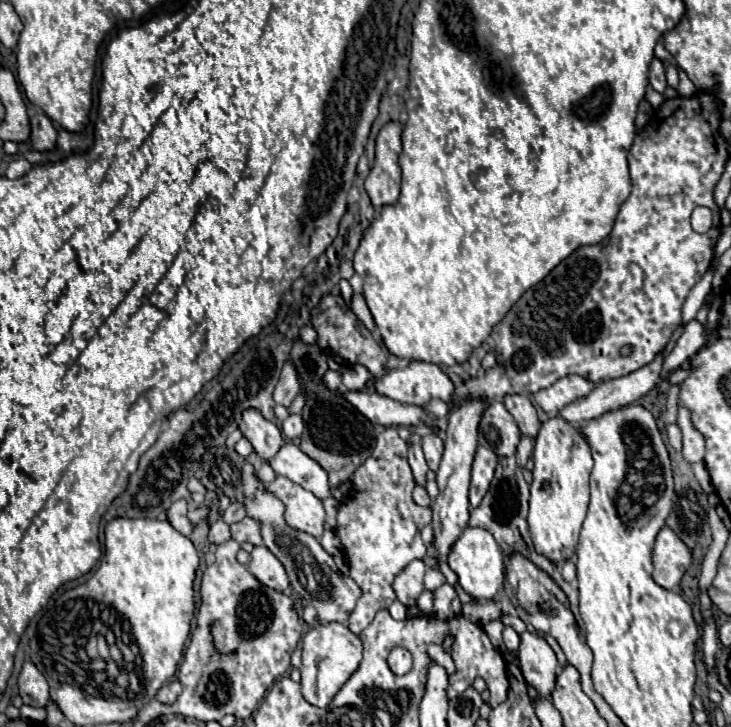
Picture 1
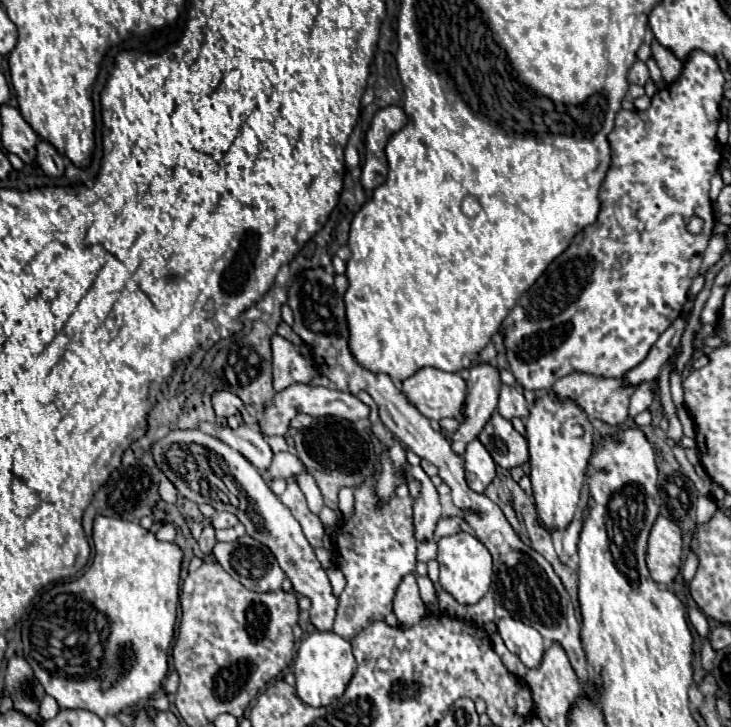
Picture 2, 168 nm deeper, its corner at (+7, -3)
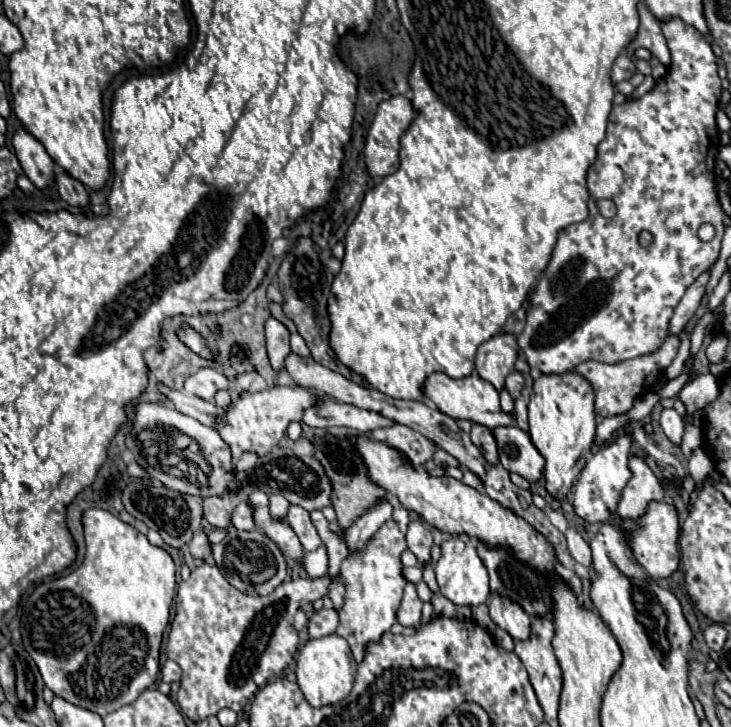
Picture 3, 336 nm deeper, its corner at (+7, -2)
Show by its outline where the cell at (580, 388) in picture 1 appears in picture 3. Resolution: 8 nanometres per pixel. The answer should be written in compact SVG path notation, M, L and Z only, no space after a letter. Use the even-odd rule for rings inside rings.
M669 336L663 346L657 352L651 352L649 356L641 356L641 358L633 358L633 360L625 360L621 364L601 364L601 362L585 362L573 368L575 374L583 376L595 392L595 414L601 418L611 418L617 414L625 414L627 410L631 410L633 402L637 396L645 394L649 390L649 384L657 384L665 378L665 368L673 362L673 358L677 356L679 350L679 338L677 336Z

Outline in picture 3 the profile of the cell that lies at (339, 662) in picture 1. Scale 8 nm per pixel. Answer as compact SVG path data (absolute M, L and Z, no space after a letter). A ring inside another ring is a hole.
M329 634L323 638L309 640L299 650L295 674L297 674L297 684L303 692L303 696L307 698L307 702L311 706L319 708L319 706L327 706L327 704L337 704L349 696L353 682L355 682L355 674L357 674L357 662L353 660L353 654L349 652L347 640L337 634Z

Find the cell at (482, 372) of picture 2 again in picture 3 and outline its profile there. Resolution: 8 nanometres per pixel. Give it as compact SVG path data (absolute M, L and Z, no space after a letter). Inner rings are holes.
M497 334L479 346L475 370L483 380L491 382L497 388L497 392L501 392L505 388L507 374L513 372L515 358L517 358L515 336Z

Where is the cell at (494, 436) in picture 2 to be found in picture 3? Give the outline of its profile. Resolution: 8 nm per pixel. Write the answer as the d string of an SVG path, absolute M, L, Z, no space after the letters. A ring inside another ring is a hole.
M497 426L493 428L493 436L497 440L499 460L507 472L517 472L529 482L541 478L545 460L541 460L541 454L533 448L527 432L519 426Z

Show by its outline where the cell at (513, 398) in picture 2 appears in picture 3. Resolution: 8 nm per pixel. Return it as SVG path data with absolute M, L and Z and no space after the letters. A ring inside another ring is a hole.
M511 372L511 374L507 376L505 388L507 388L507 392L511 394L511 398L517 400L519 394L521 394L521 388L523 388L523 376L521 376L519 372Z

